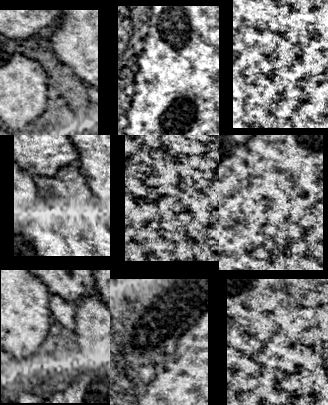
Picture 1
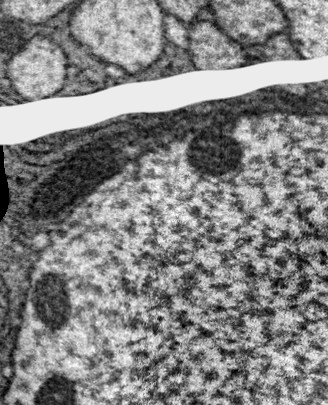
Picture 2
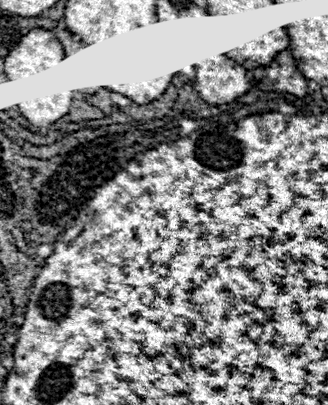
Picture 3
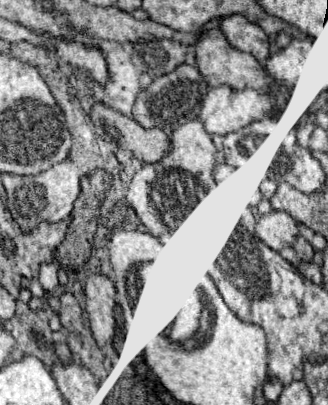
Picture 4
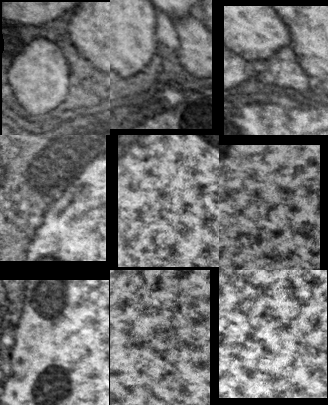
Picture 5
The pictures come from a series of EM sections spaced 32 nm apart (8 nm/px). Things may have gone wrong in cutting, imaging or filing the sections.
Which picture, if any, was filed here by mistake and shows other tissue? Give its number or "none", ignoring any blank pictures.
4

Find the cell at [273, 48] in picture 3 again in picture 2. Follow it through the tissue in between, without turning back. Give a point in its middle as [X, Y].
[244, 10]

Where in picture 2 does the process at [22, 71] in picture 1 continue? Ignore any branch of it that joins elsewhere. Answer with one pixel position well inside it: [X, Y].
[38, 71]

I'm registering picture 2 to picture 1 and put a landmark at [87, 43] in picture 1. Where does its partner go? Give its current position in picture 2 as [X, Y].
[106, 23]

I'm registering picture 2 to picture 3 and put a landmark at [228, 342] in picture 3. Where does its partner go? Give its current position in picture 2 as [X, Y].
[222, 329]

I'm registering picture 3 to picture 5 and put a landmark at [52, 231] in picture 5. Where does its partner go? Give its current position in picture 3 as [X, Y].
[62, 260]

